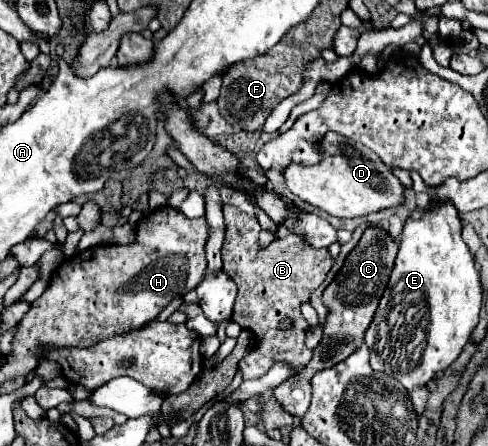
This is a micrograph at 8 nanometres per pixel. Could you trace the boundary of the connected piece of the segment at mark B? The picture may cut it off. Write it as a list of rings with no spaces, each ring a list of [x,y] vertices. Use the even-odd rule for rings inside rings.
[[[225,204],[225,240],[221,248],[223,268],[229,272],[233,282],[237,284],[239,292],[233,306],[233,316],[241,328],[247,328],[255,334],[257,348],[253,348],[241,362],[239,370],[243,380],[261,378],[275,362],[295,362],[295,366],[303,368],[311,360],[311,350],[305,348],[305,332],[309,324],[303,320],[299,306],[309,300],[311,292],[321,286],[325,274],[333,266],[333,258],[327,248],[313,248],[301,236],[289,234],[284,238],[277,238],[265,250],[259,250],[259,222],[257,218],[247,216],[235,206]],[[291,318],[295,326],[287,332],[279,330],[279,320]]]

